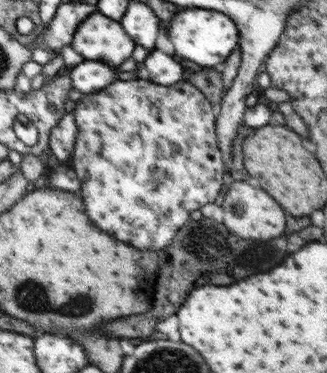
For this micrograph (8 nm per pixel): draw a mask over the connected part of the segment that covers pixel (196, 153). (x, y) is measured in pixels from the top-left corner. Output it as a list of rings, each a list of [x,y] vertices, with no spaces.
[[[117,79],[96,93],[86,94],[73,110],[79,127],[69,166],[81,181],[81,196],[91,220],[135,248],[158,251],[167,246],[190,213],[215,202],[221,192],[225,156],[216,140],[216,105],[189,81],[171,86],[149,79]]]

